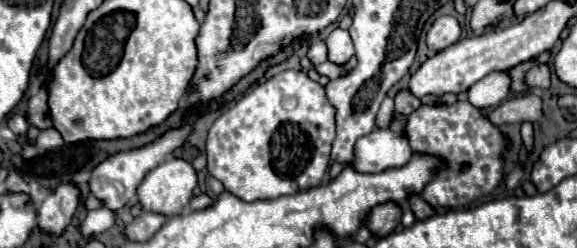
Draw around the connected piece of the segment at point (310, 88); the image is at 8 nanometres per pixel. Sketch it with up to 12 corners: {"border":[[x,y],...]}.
{"border":[[304,71],[208,131],[208,173],[244,201],[322,183],[334,107]]}

